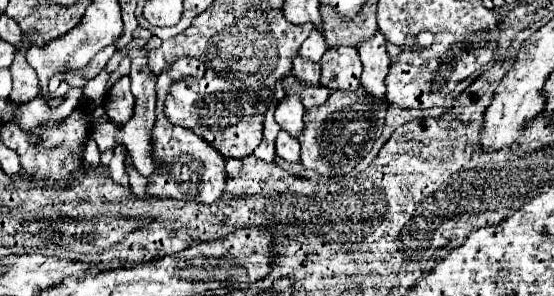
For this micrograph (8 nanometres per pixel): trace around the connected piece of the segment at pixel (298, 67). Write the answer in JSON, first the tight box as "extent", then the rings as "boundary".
{"extent":[293,58,321,86],"boundary":[[[295,58],[293,60],[293,76],[305,84],[305,86],[319,86],[319,72],[321,72],[321,66],[315,64],[315,62],[309,62],[309,60],[303,60],[303,58]]]}

